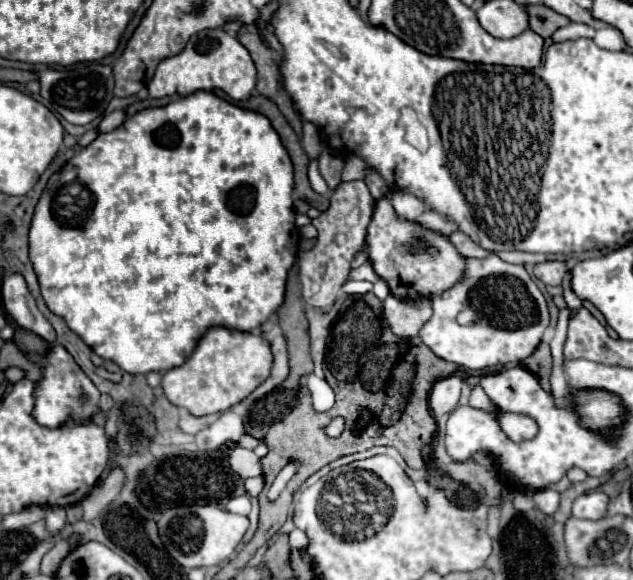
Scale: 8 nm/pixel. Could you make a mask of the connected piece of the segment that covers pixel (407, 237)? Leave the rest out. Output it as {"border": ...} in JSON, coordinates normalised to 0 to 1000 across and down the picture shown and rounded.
{"border":[[[600,341],[591,352],[578,417],[581,445],[588,448],[594,472],[613,486],[619,507],[629,514],[682,510],[730,479],[733,443],[708,417],[708,410],[692,407],[692,400],[673,400],[673,393],[660,393],[660,386],[641,386],[641,379],[632,383],[610,341]]]}

